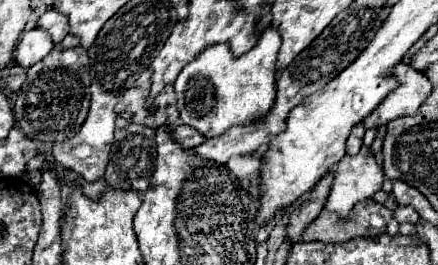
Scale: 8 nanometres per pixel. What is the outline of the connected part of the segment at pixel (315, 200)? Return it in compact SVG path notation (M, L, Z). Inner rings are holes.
M327 175L323 177L311 191L309 199L303 201L297 209L291 211L289 215L289 225L287 225L287 239L291 245L299 243L301 241L301 235L303 231L319 217L321 209L323 209L323 203L329 195L329 189L331 189L331 183L333 183L333 177Z

